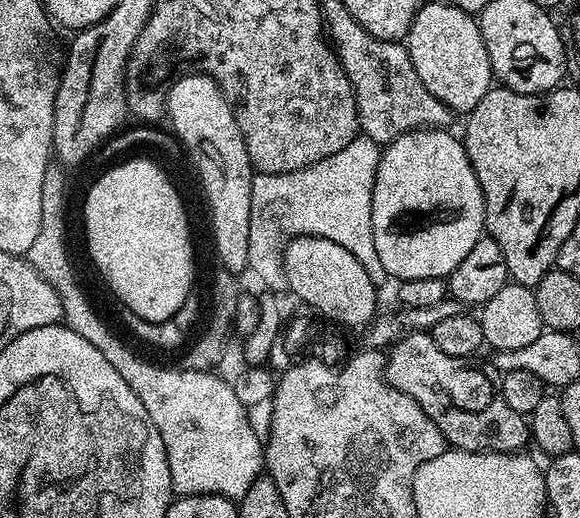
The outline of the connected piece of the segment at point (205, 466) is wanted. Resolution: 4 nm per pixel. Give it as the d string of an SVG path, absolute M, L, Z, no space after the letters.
M59 165L48 166L45 173L45 182L41 184L41 229L37 233L37 238L33 240L33 245L29 245L26 253L26 260L41 278L49 281L53 289L59 295L59 300L63 306L62 322L73 333L81 333L89 345L94 345L96 349L121 373L121 377L137 393L141 405L145 405L145 413L149 413L149 421L157 425L157 433L161 433L161 441L165 441L165 453L169 461L169 473L171 474L171 490L176 496L181 495L224 495L226 499L236 501L245 497L249 493L249 485L264 470L265 467L265 447L259 440L257 434L253 433L252 426L249 425L247 408L243 407L237 399L232 384L226 383L216 373L211 371L188 371L178 369L174 371L171 367L158 367L155 363L150 363L147 359L142 359L139 355L134 355L109 328L103 324L103 319L91 308L91 303L87 300L87 295L75 284L75 271L71 268L71 263L67 260L67 215L63 212L63 206L67 199L67 179L64 168Z

